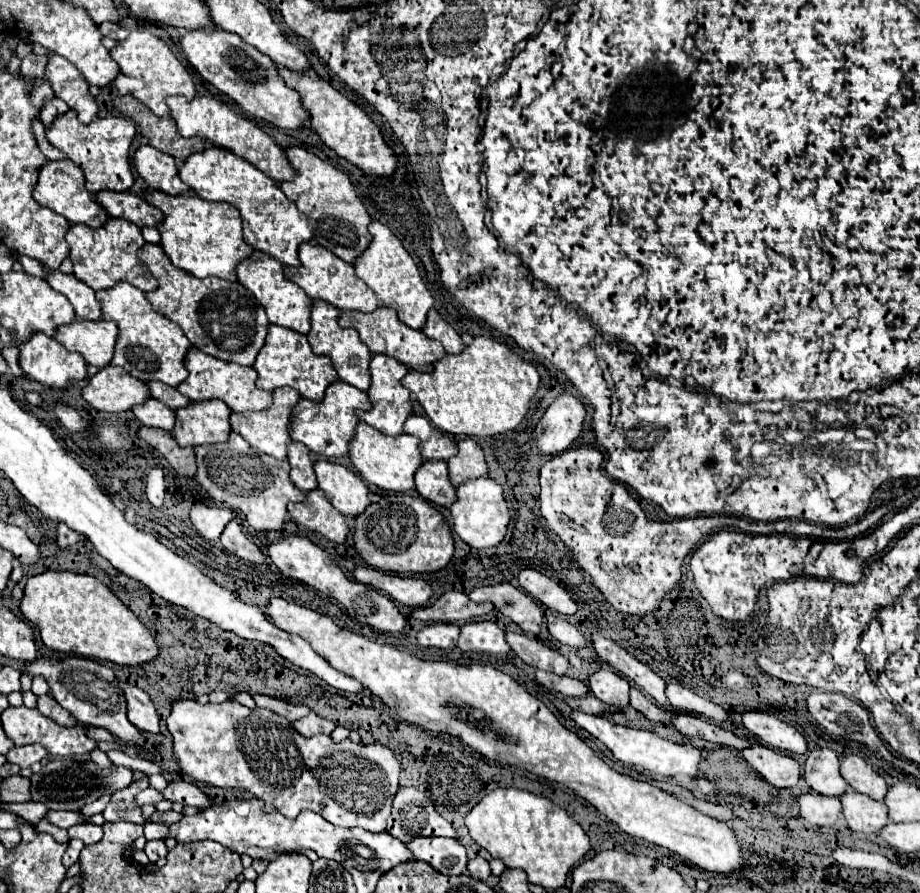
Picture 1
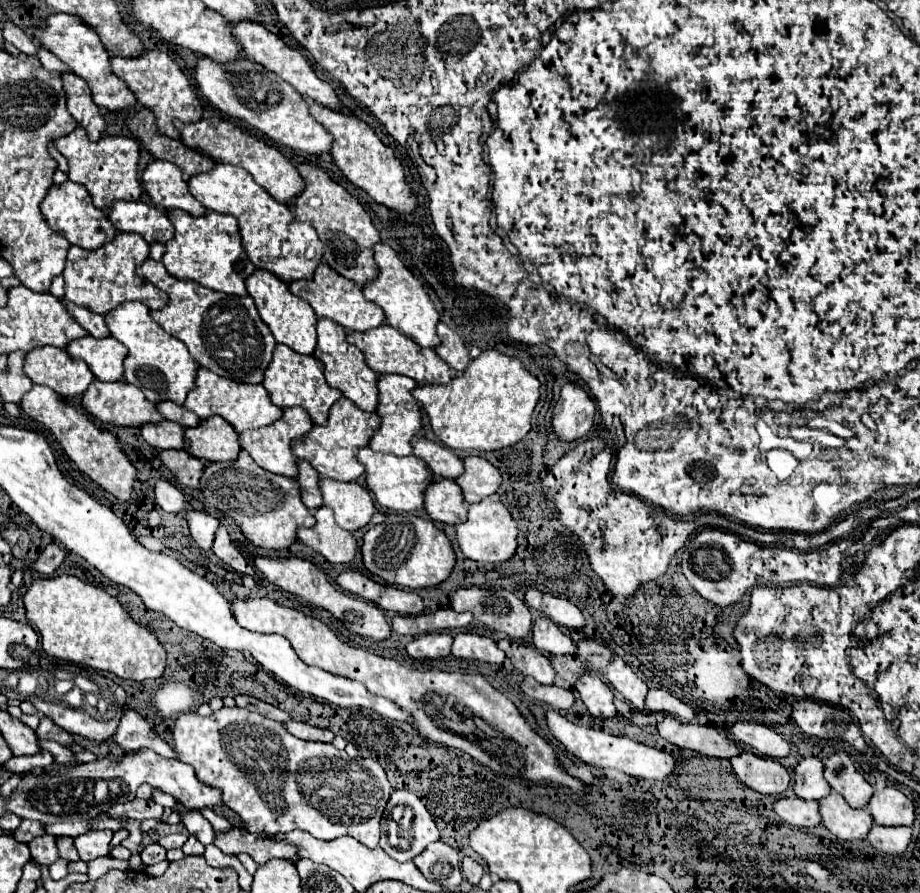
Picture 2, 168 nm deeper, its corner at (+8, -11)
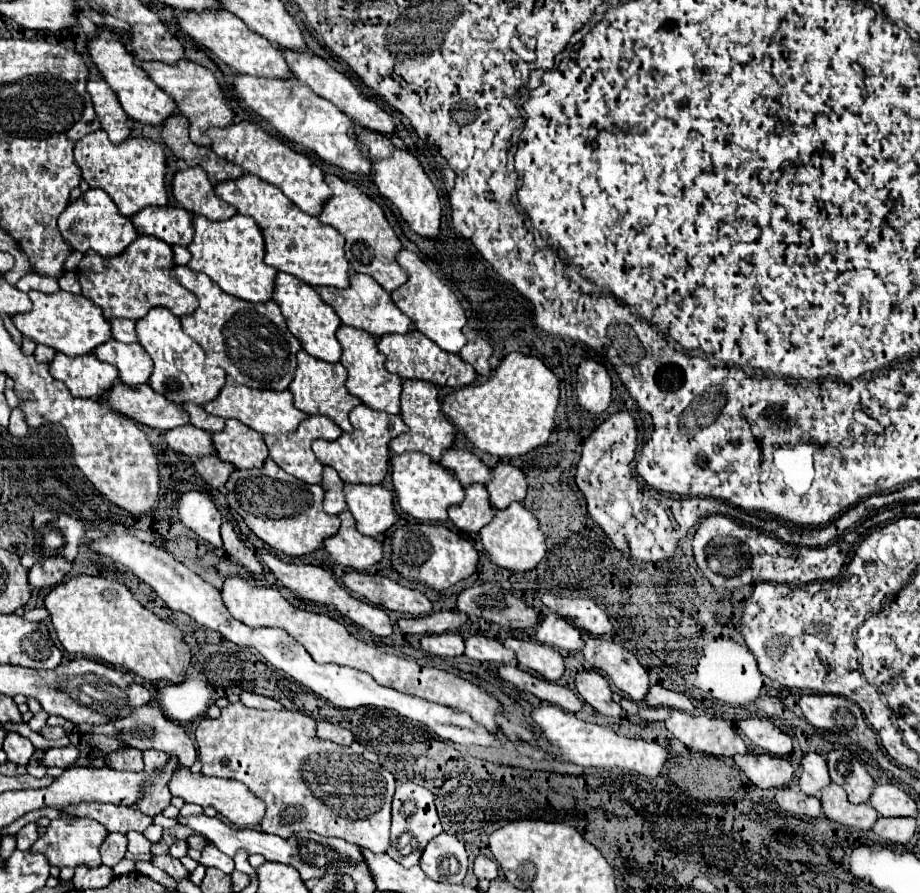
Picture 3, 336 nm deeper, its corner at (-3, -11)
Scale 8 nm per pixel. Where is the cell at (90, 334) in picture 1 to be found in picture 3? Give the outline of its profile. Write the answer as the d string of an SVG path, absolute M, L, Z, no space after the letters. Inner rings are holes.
M112 338L104 344L100 344L96 350L92 350L92 354L100 362L112 364L118 370L120 382L124 382L124 384L136 386L136 384L148 382L148 378L150 378L152 358L138 342L122 344Z

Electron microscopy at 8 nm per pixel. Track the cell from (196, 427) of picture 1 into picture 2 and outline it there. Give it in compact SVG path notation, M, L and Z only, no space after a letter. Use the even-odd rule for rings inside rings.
M211 416L203 420L199 426L185 430L185 450L209 462L231 462L231 460L237 460L241 452L241 442L239 442L239 434L229 422L225 422L221 416Z

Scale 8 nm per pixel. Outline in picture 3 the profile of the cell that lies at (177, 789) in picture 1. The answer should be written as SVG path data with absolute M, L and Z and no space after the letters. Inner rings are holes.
M82 802L80 806L68 806L64 812L74 814L74 816L84 816L100 822L108 832L144 832L150 824L152 818L142 814L138 808L132 806L112 806L112 804L100 804L100 802Z

